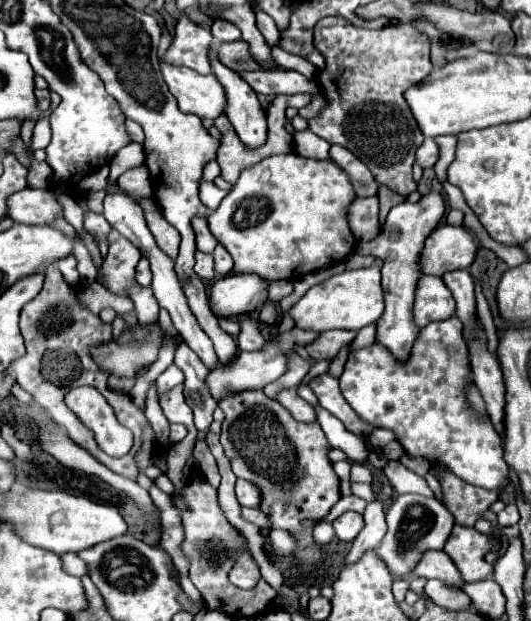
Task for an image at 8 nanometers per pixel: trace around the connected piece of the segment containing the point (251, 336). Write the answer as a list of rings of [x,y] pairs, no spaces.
[[[239,319],[239,335],[237,335],[237,345],[241,351],[255,351],[255,349],[263,349],[265,339],[259,331],[261,321],[259,319]]]

